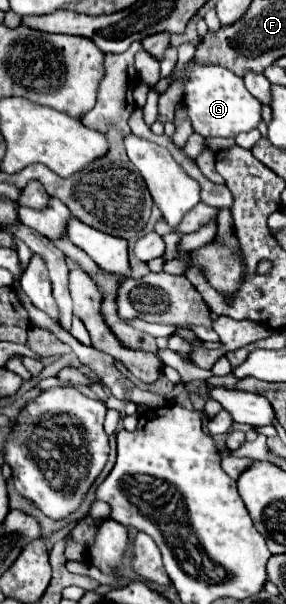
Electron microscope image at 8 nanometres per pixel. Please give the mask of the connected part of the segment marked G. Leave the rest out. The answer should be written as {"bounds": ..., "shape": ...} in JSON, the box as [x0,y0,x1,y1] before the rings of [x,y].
{"bounds":[170,62,262,138],"shape":[[[188,62],[180,70],[176,68],[170,78],[172,82],[182,82],[182,102],[186,104],[186,112],[194,132],[198,132],[200,136],[236,138],[240,132],[256,128],[258,122],[262,120],[260,116],[262,104],[246,90],[242,78],[224,66]]]}

